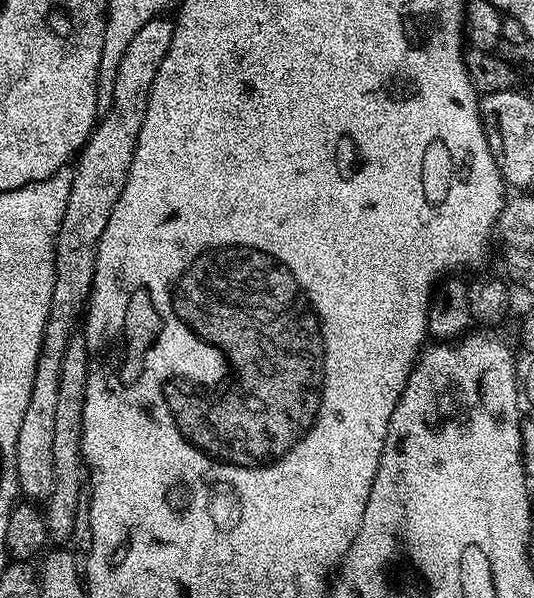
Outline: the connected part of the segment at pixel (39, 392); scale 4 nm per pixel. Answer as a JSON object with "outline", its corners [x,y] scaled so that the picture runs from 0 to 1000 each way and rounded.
{"outline":[[[294,28],[273,35],[266,50],[243,67],[213,129],[206,182],[185,194],[139,273],[131,336],[124,336],[124,356],[105,391],[105,462],[101,490],[94,497],[94,523],[86,523],[86,550],[79,554],[79,584],[71,590],[56,677],[49,677],[30,739],[30,796],[39,829],[52,838],[88,836],[101,811],[101,697],[116,597],[124,597],[124,577],[144,552],[142,538],[148,533],[152,538],[165,495],[172,492],[184,403],[191,390],[199,390],[199,370],[206,370],[206,356],[213,356],[221,329],[228,329],[228,316],[251,269],[251,249],[266,216],[285,137],[296,122],[296,109],[303,109],[303,95],[311,95],[318,82],[324,43],[320,30]]]}

